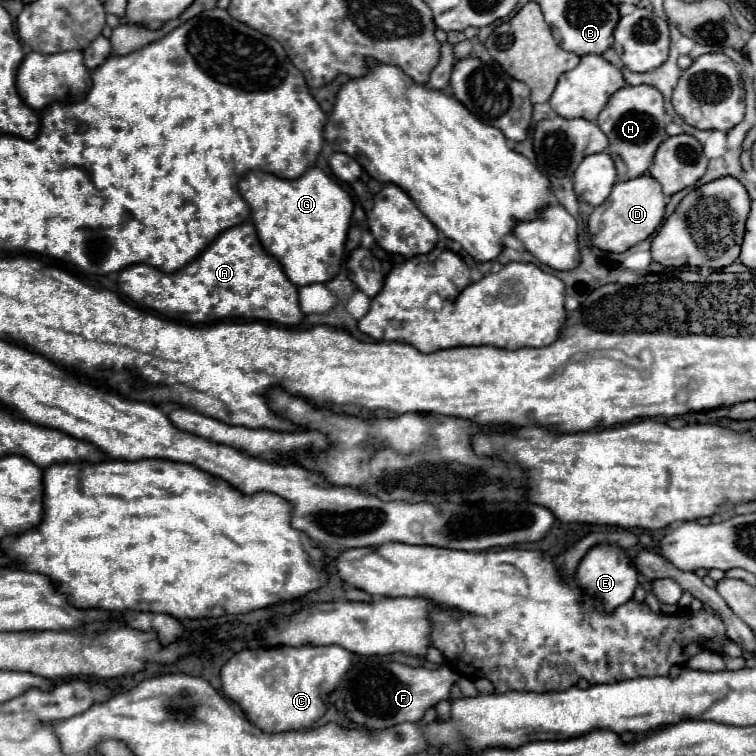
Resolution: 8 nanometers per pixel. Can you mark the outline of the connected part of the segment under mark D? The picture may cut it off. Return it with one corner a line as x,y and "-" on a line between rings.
650,174
626,182
616,182
606,202
596,206
594,212
590,214
588,230
592,234
594,246
598,246
604,252
630,250
632,246
640,244
662,226
664,208
666,208
666,196
662,192
662,186
658,186
658,180
650,178

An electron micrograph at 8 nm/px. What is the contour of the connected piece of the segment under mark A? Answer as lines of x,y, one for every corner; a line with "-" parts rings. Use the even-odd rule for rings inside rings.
244,222
222,232
194,262
190,262
174,274
164,274
148,264
128,266
120,272
118,286
126,296
130,296
136,302
136,306
152,308
154,312
182,324
206,324
206,320
244,318
276,322
282,326
298,326
304,320
304,314
298,306
298,288
286,278
280,262
262,248
252,222

